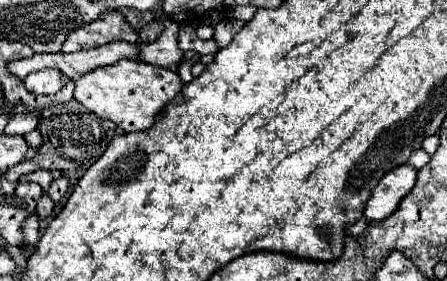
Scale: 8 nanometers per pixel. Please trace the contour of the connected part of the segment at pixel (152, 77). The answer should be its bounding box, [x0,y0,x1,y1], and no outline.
[73,61,183,131]

